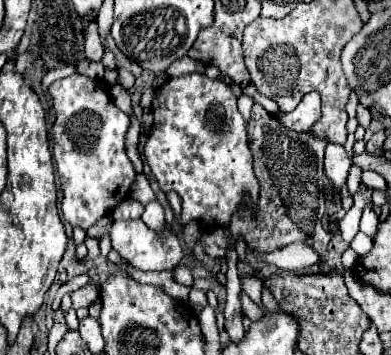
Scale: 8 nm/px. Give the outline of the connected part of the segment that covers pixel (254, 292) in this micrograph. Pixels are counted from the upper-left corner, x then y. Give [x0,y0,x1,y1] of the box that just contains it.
[241,276,263,306]

